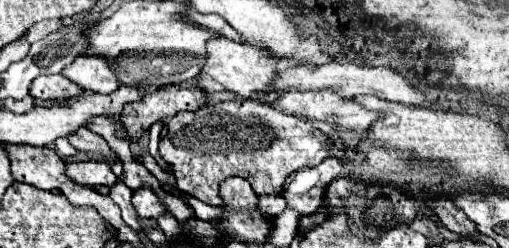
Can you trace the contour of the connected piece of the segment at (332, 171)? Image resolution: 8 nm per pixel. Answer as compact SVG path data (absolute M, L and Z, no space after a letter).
M328 156L322 164L314 168L300 168L286 178L282 188L282 196L290 210L300 214L312 214L322 206L322 196L328 184L338 178L342 172L342 164L338 158Z

